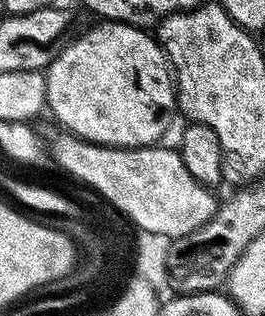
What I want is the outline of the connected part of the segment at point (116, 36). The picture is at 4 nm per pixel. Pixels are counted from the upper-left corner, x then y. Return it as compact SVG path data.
M105 20L97 23L99 26L91 28L87 34L82 34L78 39L75 37L59 54L54 57L54 61L46 67L46 105L49 113L54 113L58 117L58 126L65 128L78 138L83 138L89 142L95 142L101 146L152 146L159 141L158 138L166 130L166 125L170 122L170 113L176 110L176 83L170 65L170 59L166 57L162 43L158 41L153 33L145 29L129 26L123 22L107 22Z

